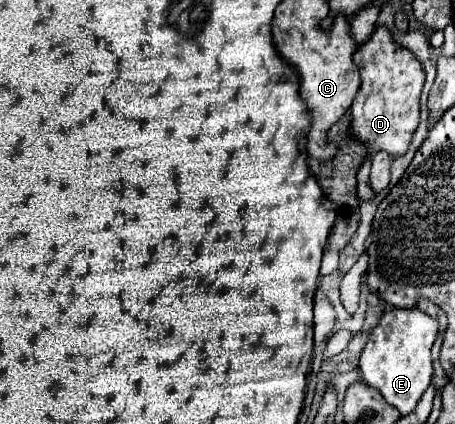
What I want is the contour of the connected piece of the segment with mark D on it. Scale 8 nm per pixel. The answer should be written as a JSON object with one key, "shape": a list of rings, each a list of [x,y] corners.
{"shape":[[[379,26],[371,40],[361,44],[355,52],[355,64],[361,68],[361,88],[351,106],[355,138],[365,142],[373,152],[385,150],[391,156],[405,154],[413,132],[419,126],[421,92],[425,84],[425,70],[421,62],[407,48],[399,46],[385,26]]]}

